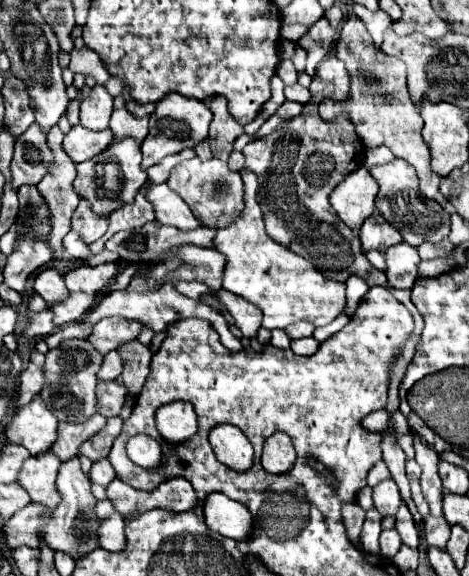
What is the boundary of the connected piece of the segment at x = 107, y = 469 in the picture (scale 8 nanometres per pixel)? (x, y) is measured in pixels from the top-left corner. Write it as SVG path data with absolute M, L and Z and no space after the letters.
M109 459L95 461L93 467L91 467L91 471L89 471L89 477L91 477L91 483L97 483L97 485L107 487L115 479L115 471L113 471Z

